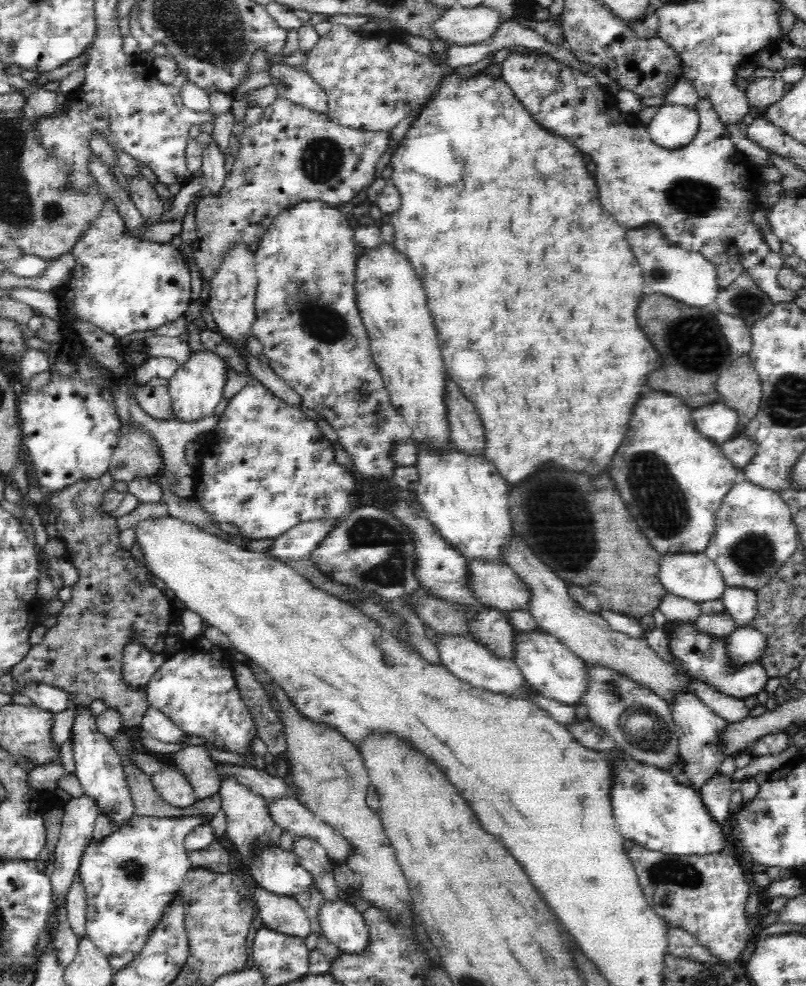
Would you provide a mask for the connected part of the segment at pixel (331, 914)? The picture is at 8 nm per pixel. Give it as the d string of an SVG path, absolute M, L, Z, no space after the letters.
M342 899L324 901L319 921L328 942L332 942L342 953L363 953L368 946L369 930L363 913Z

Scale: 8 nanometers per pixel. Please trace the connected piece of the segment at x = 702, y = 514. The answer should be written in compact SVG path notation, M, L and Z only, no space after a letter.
M656 390L642 394L632 410L628 432L624 444L620 444L616 456L612 456L608 472L644 537L661 555L705 552L704 548L714 538L716 512L732 488L738 469L726 458L720 444L697 430L691 410L676 395Z

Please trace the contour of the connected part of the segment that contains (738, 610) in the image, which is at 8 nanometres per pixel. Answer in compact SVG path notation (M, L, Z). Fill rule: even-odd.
M726 587L719 599L737 626L751 626L755 616L758 614L756 591L740 587Z

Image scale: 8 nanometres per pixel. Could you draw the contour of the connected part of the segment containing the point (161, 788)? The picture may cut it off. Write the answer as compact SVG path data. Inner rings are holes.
M166 767L164 773L153 778L153 787L162 800L175 808L190 808L197 802L194 787L176 769Z

